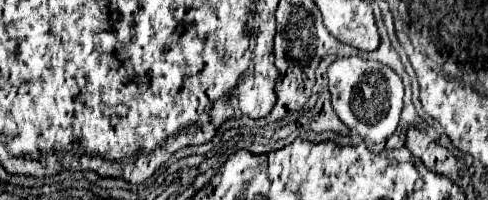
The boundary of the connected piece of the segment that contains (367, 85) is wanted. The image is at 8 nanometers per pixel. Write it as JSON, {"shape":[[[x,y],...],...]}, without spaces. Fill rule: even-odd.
{"shape":[[[349,56],[335,60],[329,66],[327,76],[331,102],[341,122],[349,130],[357,132],[363,140],[371,144],[383,144],[395,132],[403,108],[403,82],[397,72],[381,62]]]}

